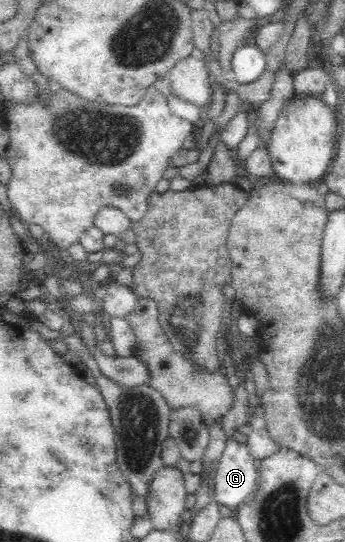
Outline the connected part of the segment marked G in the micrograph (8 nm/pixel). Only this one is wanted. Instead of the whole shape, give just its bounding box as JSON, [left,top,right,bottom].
[212,439,259,512]

